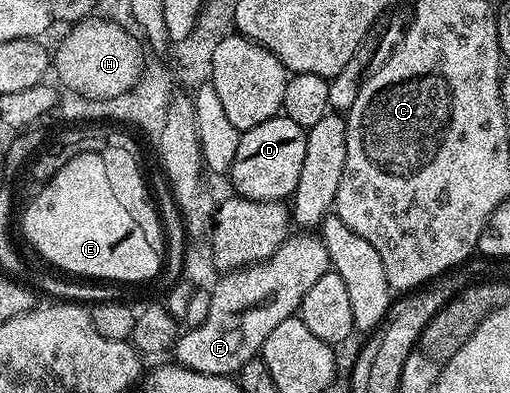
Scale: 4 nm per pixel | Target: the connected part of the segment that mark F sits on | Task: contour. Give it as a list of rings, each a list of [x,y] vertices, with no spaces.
[[[312,232],[296,233],[285,238],[266,261],[219,275],[204,323],[185,329],[176,339],[174,355],[179,365],[203,374],[236,376],[244,364],[263,351],[266,336],[282,320],[299,311],[306,292],[314,288],[323,274],[329,273],[330,265],[320,236]]]

